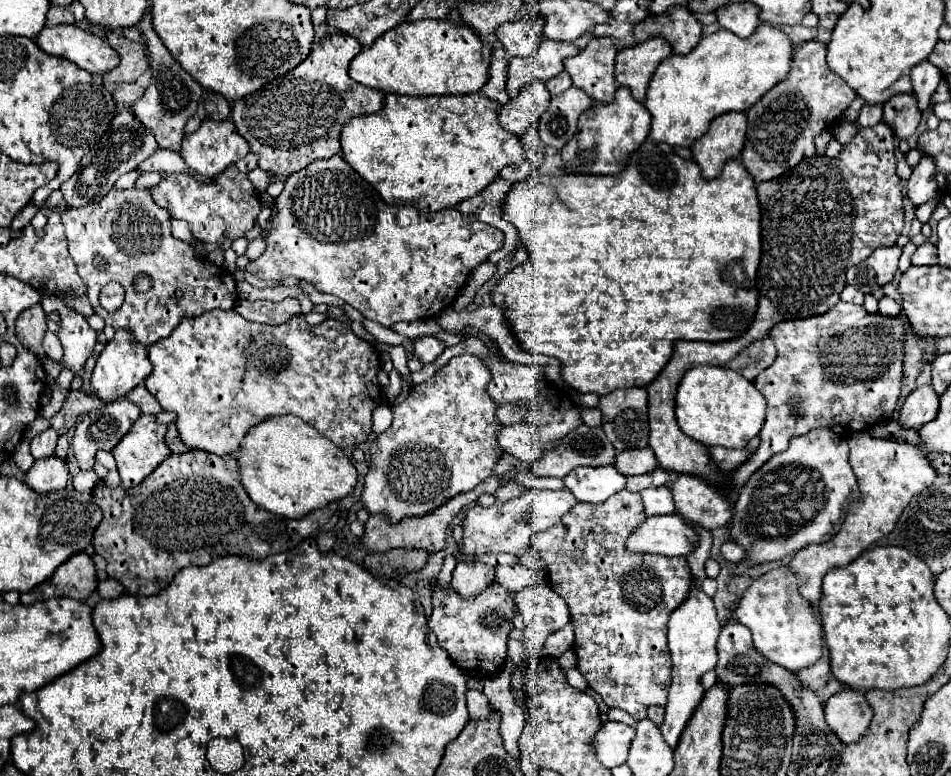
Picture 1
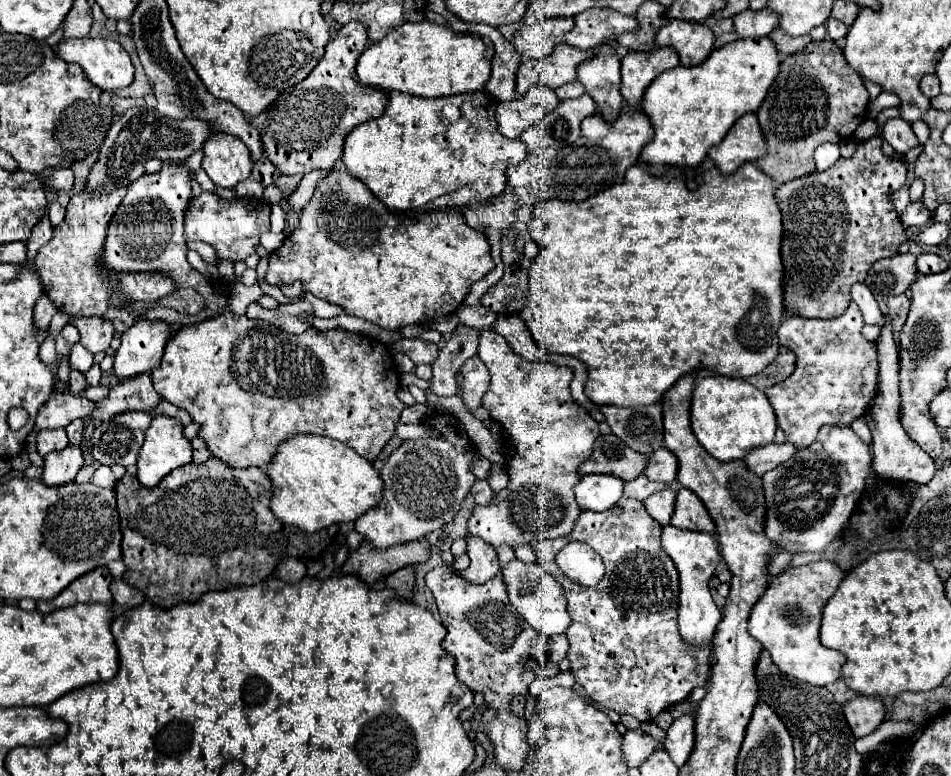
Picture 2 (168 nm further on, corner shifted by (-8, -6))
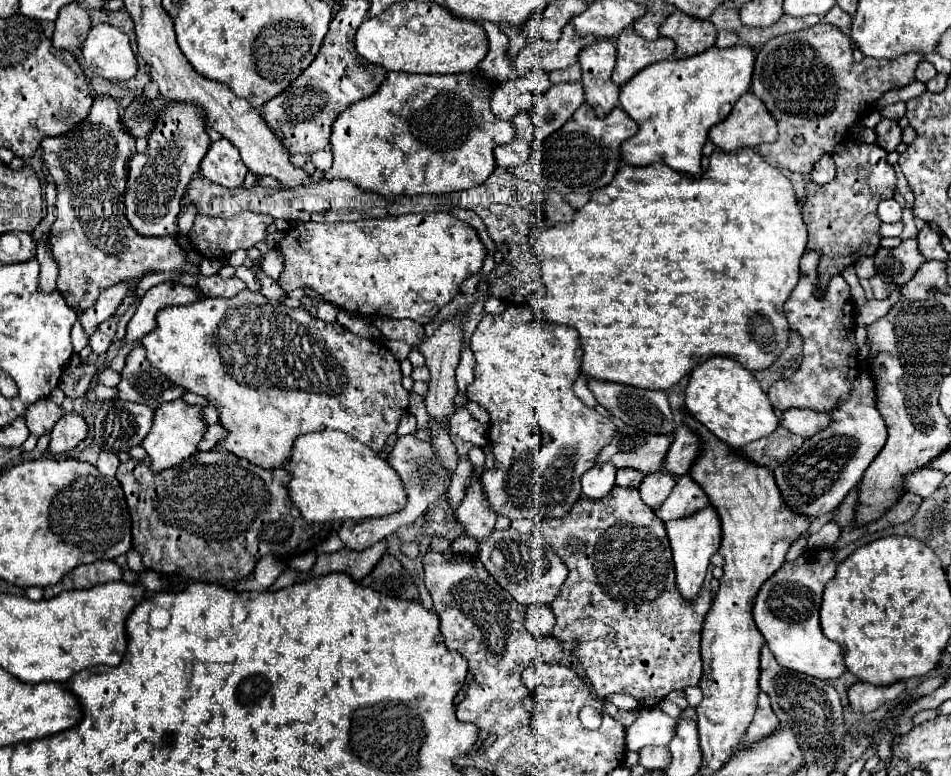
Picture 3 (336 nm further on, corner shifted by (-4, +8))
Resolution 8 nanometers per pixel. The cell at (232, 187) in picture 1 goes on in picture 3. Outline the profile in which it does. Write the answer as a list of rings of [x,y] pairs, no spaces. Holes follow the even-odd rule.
[[[243,210],[239,214],[235,214],[233,218],[213,218],[213,216],[205,216],[205,214],[197,214],[195,216],[195,224],[193,230],[189,232],[189,238],[193,242],[193,246],[205,256],[205,258],[225,258],[231,252],[243,248],[251,248],[257,242],[267,238],[265,228],[273,222],[273,218],[265,216],[265,214],[253,214],[251,210]]]

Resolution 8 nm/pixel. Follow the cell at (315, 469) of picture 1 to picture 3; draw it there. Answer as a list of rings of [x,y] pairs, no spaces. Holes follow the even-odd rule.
[[[321,430],[299,436],[287,462],[291,480],[287,492],[305,522],[359,520],[385,516],[405,506],[405,490],[393,468],[377,452],[339,430]]]

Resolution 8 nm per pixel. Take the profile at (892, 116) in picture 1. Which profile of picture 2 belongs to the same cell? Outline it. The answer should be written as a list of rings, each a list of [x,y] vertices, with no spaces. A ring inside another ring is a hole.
[[[893,118],[883,126],[883,138],[893,146],[893,150],[901,156],[905,156],[907,150],[915,148],[919,144],[919,140],[915,138],[909,122],[905,122],[903,118]]]

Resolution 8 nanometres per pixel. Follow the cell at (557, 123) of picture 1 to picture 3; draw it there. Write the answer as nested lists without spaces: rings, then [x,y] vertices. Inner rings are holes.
[[[581,82],[553,84],[545,94],[535,100],[533,108],[529,110],[535,124],[535,138],[543,140],[557,132],[583,102],[585,94]]]

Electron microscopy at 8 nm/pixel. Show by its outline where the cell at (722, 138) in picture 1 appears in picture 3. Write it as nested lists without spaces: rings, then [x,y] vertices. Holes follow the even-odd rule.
[[[747,92],[733,106],[731,114],[709,130],[709,140],[723,152],[735,152],[739,148],[757,148],[763,142],[775,142],[777,124],[765,110],[763,102]]]

